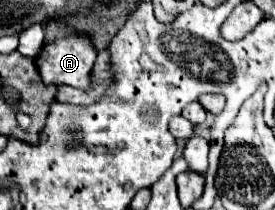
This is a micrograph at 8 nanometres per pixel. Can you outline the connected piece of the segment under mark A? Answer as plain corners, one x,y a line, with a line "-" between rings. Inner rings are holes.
69,32
61,40
45,44
35,64
45,84
69,84
87,90
95,56
95,46
87,36

